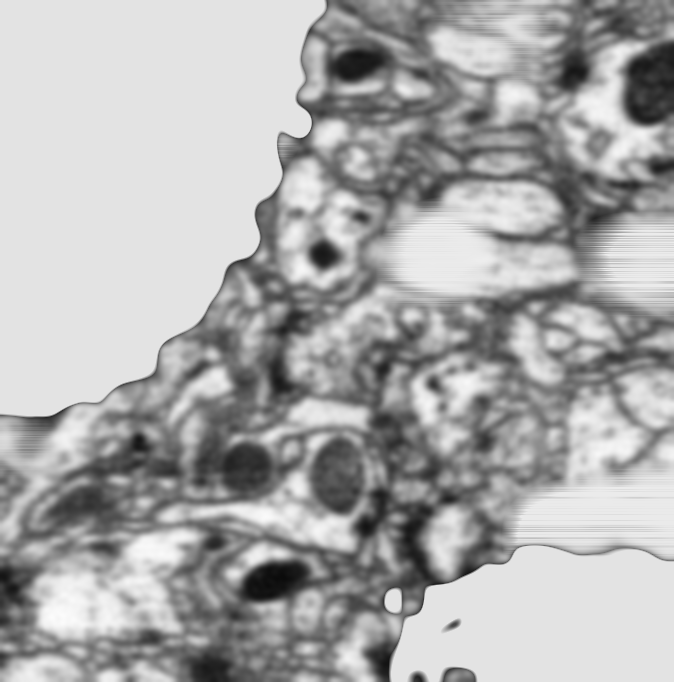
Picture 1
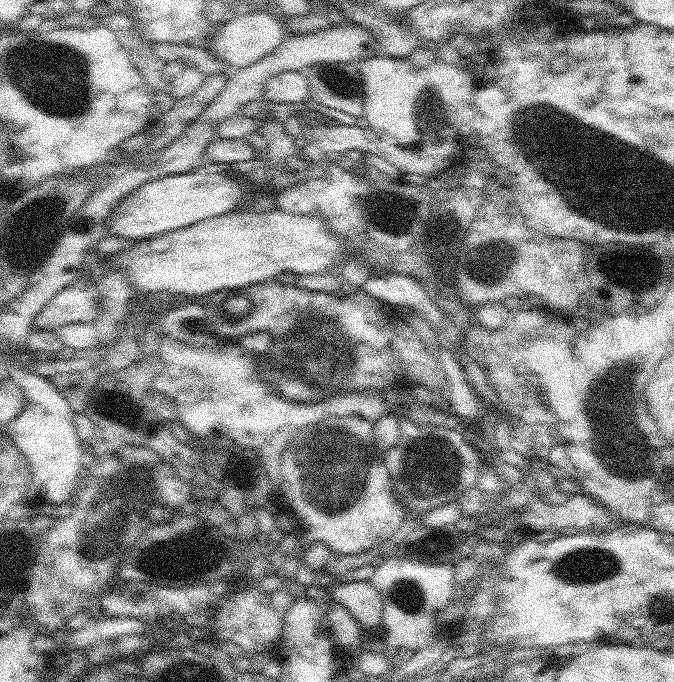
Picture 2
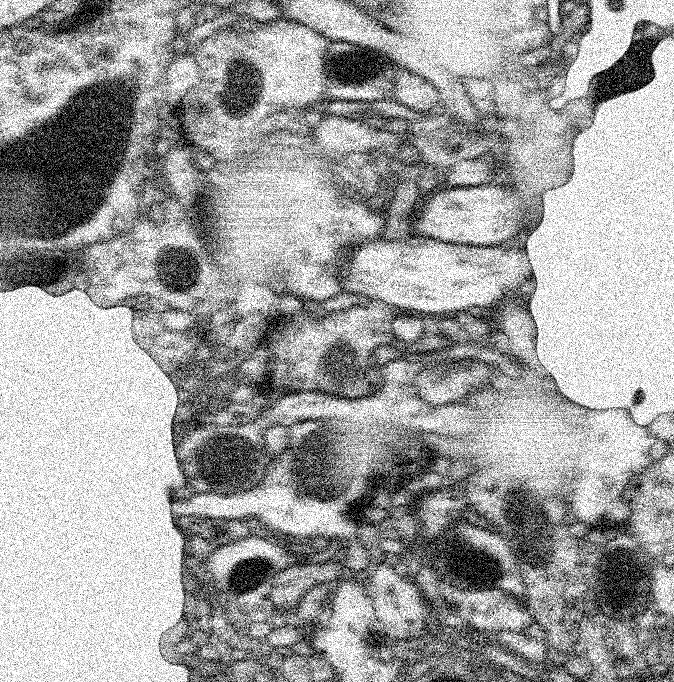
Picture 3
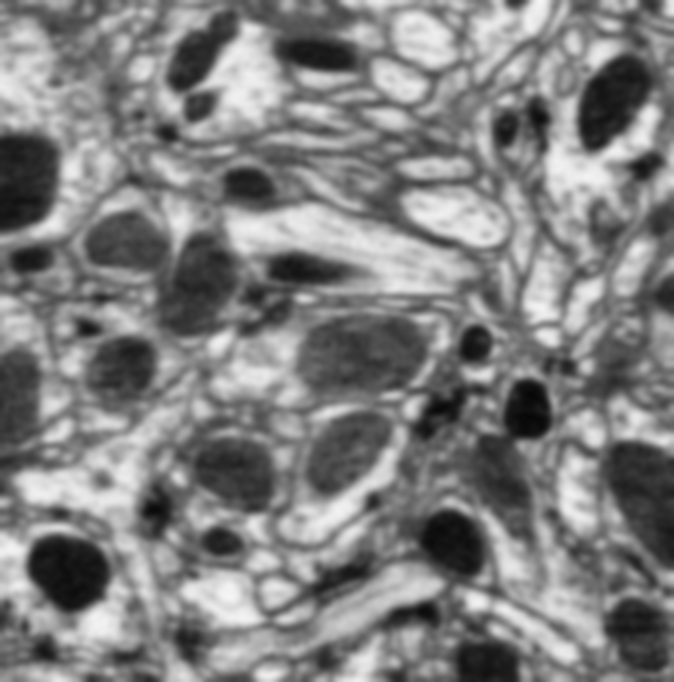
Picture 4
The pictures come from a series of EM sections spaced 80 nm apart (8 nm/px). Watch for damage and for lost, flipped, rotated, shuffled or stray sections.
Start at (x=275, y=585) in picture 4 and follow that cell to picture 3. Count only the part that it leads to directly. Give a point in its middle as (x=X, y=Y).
(x=288, y=588)

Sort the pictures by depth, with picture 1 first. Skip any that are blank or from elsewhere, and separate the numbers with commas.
1, 3, 2, 4

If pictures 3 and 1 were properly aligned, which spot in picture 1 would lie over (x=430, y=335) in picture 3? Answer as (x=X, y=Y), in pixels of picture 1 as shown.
(x=433, y=328)

